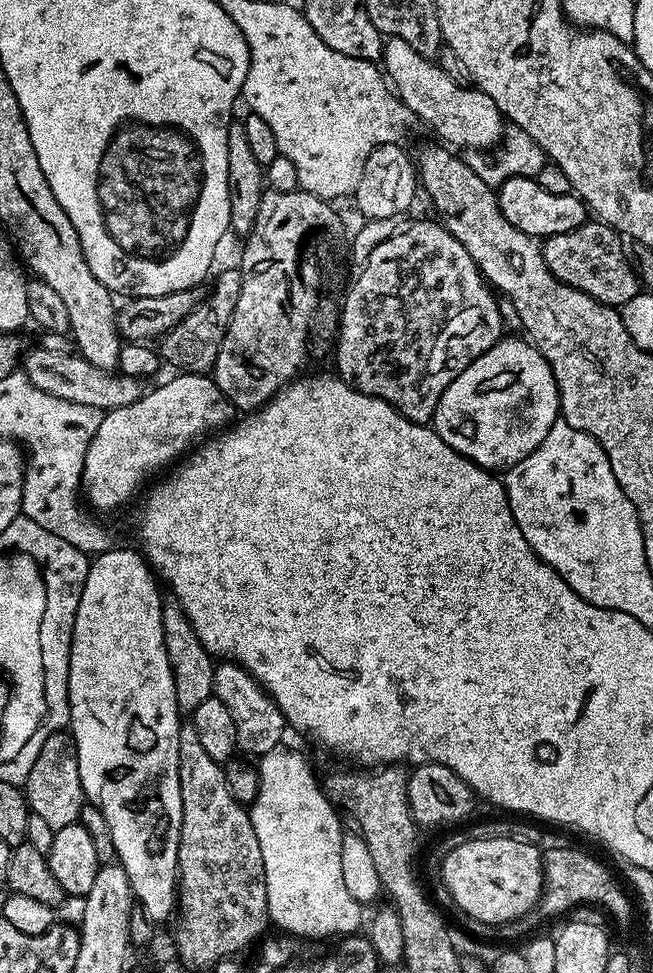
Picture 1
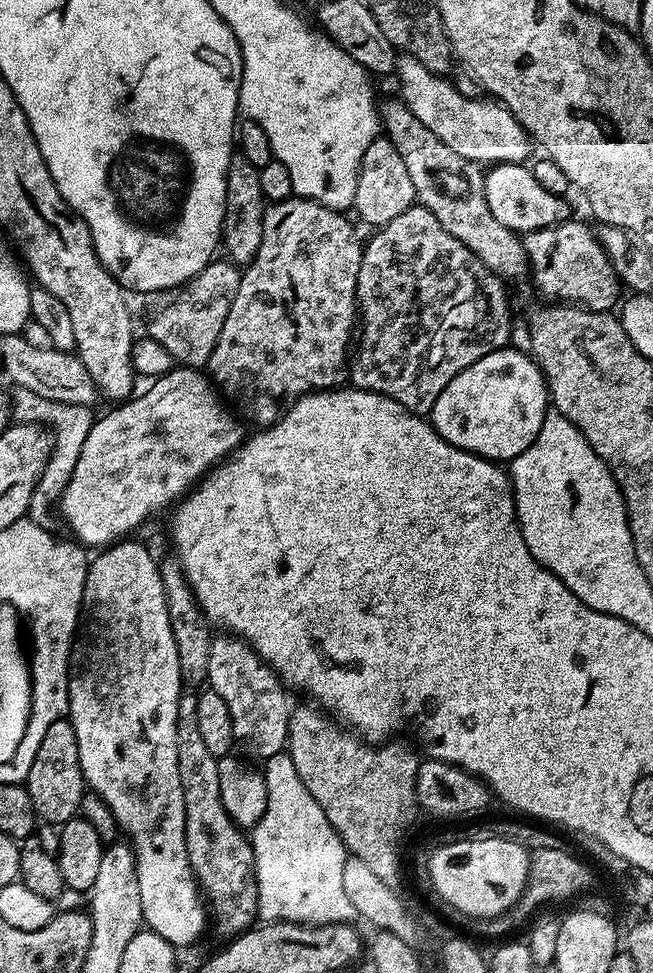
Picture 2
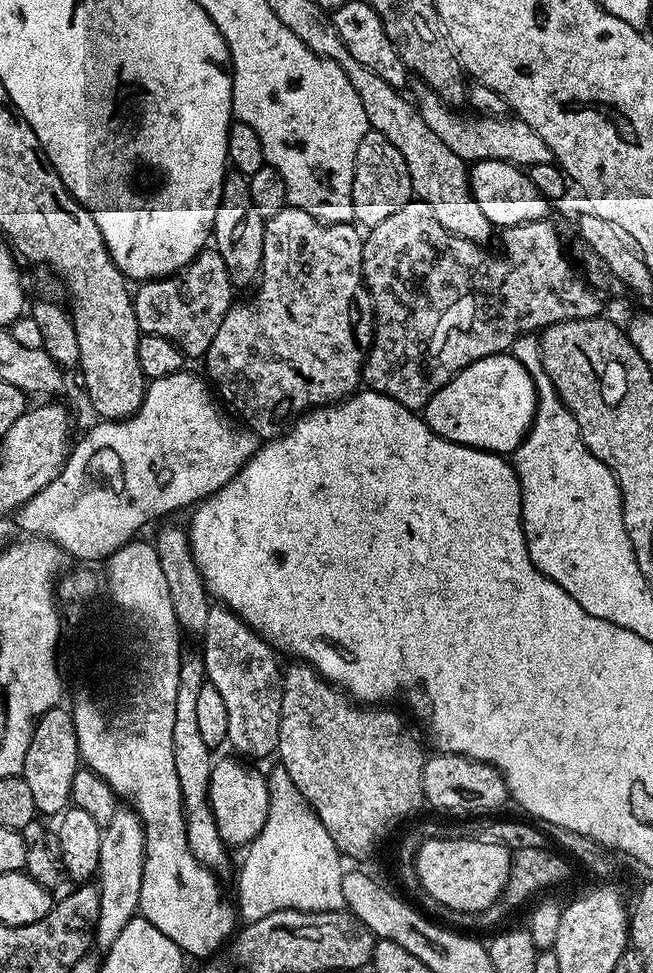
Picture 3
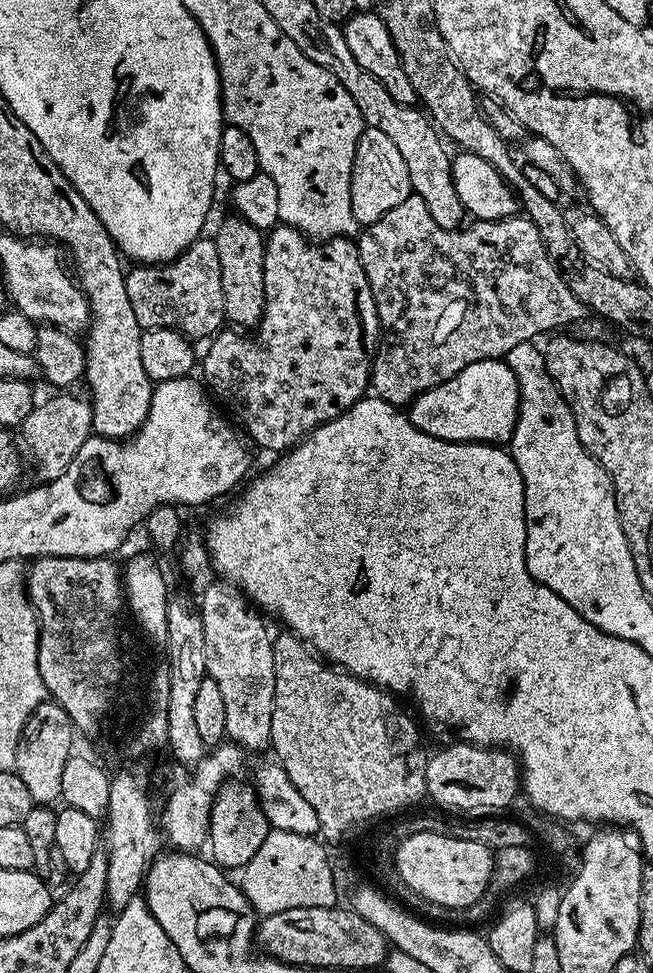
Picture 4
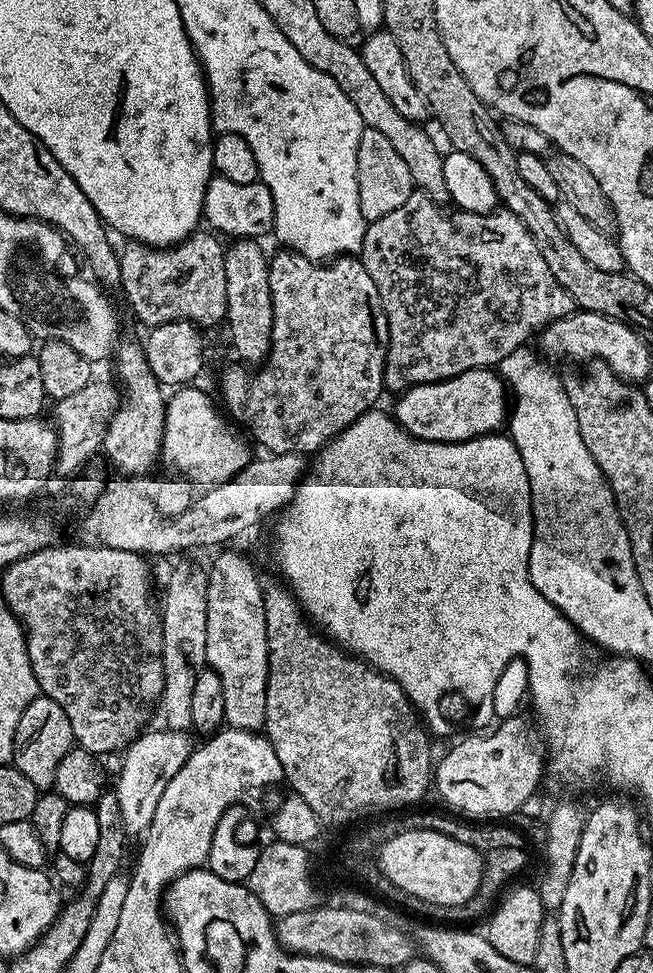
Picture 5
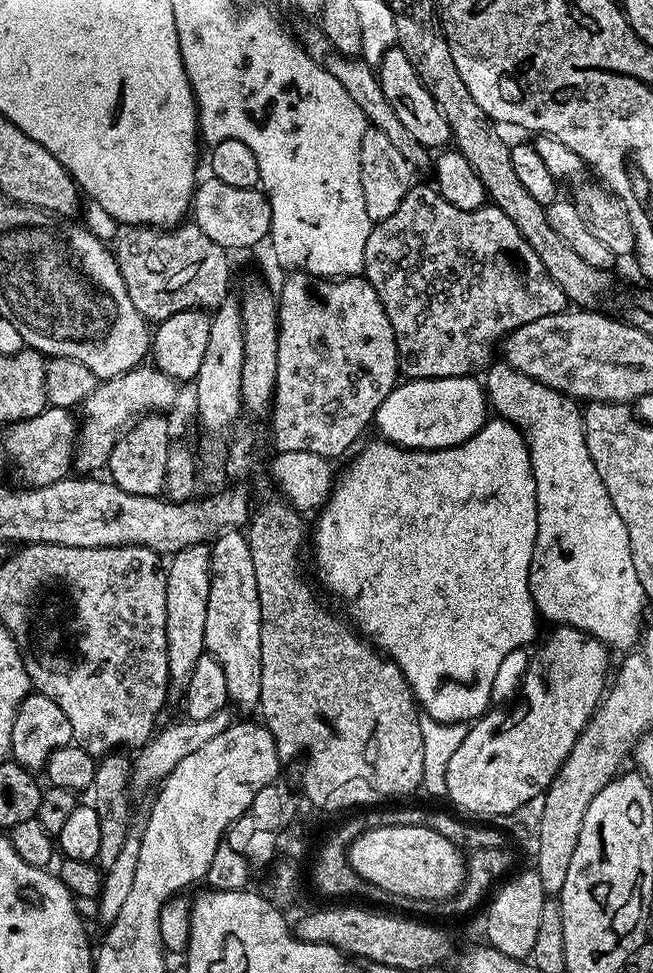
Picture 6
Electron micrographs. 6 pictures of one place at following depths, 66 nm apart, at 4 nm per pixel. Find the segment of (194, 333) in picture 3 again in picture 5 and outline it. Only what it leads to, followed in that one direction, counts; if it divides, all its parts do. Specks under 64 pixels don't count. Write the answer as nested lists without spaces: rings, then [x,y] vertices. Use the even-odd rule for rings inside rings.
[[[197,230],[170,248],[152,248],[148,244],[128,242],[124,249],[119,249],[119,287],[124,288],[124,296],[133,314],[144,326],[189,320],[191,324],[209,330],[219,320],[221,323],[225,319],[226,248],[215,238],[211,231]]]

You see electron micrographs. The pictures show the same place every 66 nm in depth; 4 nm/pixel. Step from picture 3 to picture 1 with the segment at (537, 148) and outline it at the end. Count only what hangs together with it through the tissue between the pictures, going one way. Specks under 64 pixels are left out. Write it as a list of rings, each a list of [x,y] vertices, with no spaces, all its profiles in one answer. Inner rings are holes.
[[[387,37],[380,60],[385,75],[403,104],[412,111],[417,121],[425,120],[441,136],[439,139],[445,145],[460,150],[490,148],[501,139],[505,131],[505,117],[498,110],[494,98],[481,88],[456,84],[435,59],[418,54],[418,50],[402,38]]]

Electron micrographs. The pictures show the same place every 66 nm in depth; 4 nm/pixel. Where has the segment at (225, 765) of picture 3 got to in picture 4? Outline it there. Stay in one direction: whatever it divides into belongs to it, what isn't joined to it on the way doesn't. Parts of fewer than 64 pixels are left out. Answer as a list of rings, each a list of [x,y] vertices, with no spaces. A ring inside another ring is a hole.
[[[232,778],[219,788],[215,801],[212,803],[211,820],[208,823],[208,846],[212,848],[211,859],[220,867],[231,870],[243,868],[250,858],[258,852],[269,833],[272,831],[267,811],[251,783],[240,782]]]

